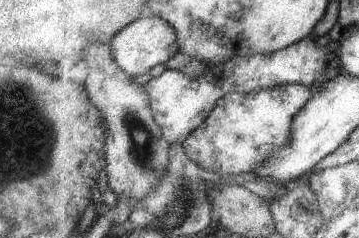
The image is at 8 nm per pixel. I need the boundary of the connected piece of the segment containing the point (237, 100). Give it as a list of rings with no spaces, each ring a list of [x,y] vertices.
[[[286,84],[260,92],[229,93],[221,98],[208,120],[184,142],[191,161],[224,176],[254,173],[278,148],[292,140],[294,116],[313,98],[311,87]]]

